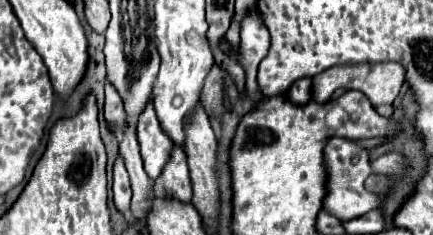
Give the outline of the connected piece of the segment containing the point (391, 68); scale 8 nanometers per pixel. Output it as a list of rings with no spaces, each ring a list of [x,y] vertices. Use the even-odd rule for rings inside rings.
[[[382,62],[382,64],[372,64],[372,66],[332,66],[332,70],[324,70],[324,74],[316,74],[316,78],[312,78],[312,102],[324,104],[324,100],[328,102],[332,92],[336,92],[338,88],[358,88],[360,92],[364,92],[370,102],[376,106],[378,114],[384,118],[390,118],[392,114],[392,104],[400,92],[404,84],[404,70],[400,64],[390,64],[390,62]],[[386,104],[386,106],[380,106]]]

